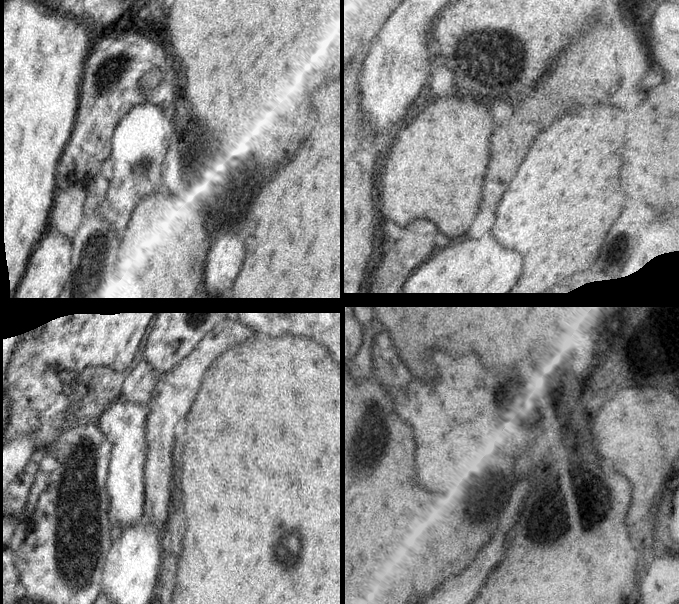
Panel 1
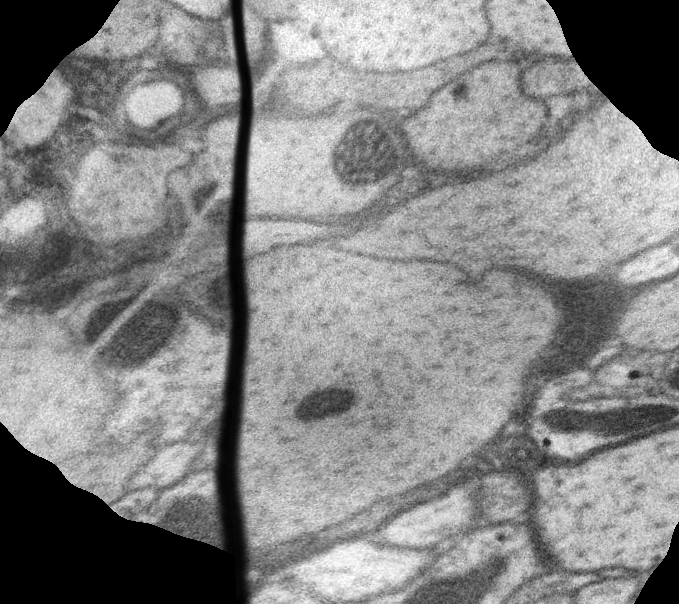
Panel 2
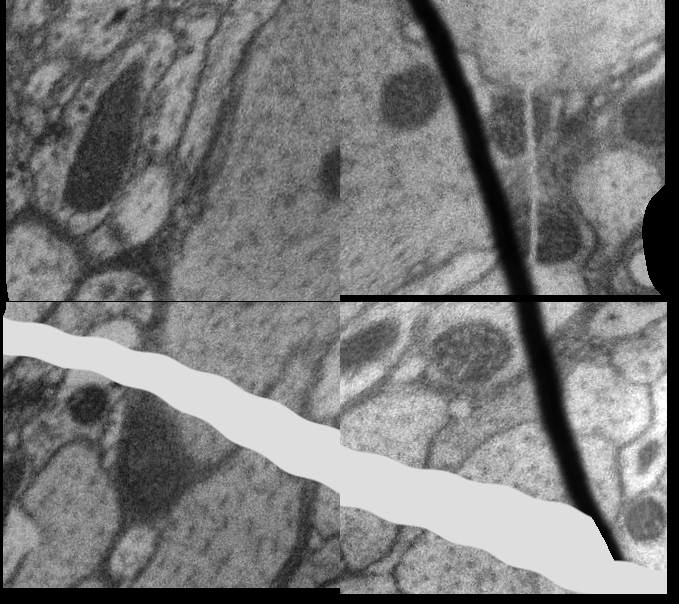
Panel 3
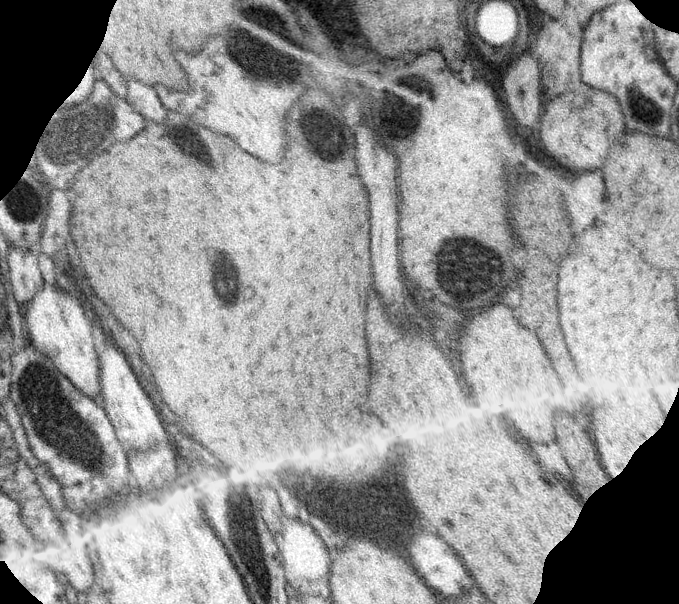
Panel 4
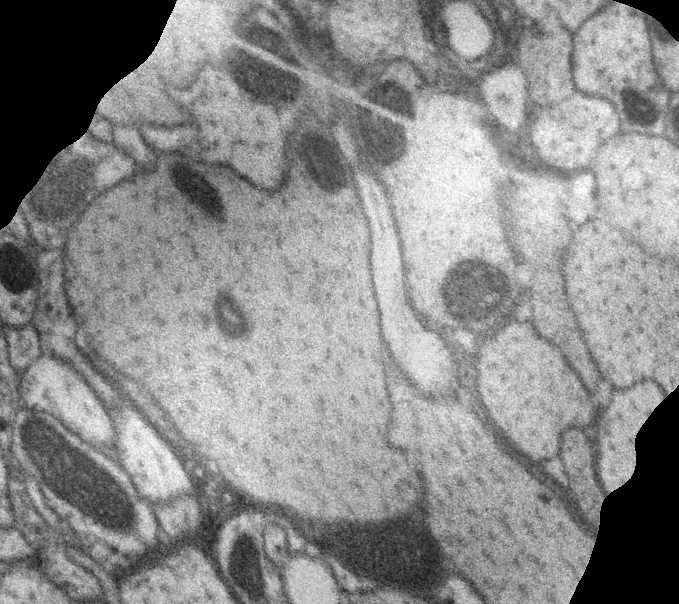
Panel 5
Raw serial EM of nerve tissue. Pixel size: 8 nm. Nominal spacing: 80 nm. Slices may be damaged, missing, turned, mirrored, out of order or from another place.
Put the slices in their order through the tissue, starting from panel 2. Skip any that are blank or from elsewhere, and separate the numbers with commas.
2, 4, 5, 1, 3

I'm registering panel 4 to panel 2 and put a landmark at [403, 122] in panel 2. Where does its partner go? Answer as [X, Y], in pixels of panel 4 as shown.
[503, 310]

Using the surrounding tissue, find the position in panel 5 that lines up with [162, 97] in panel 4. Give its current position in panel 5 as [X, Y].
[149, 130]

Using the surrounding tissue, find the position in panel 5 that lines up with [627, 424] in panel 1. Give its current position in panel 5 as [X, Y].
[358, 23]

